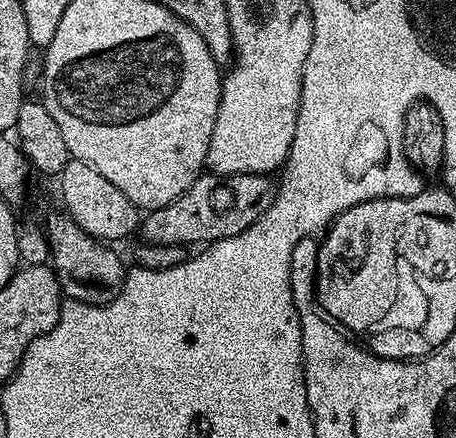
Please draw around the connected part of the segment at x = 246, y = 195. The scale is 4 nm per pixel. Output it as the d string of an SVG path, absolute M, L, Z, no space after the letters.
M202 173L170 205L147 212L142 219L143 242L154 245L211 245L218 239L242 233L272 203L274 183L266 175L214 175Z

